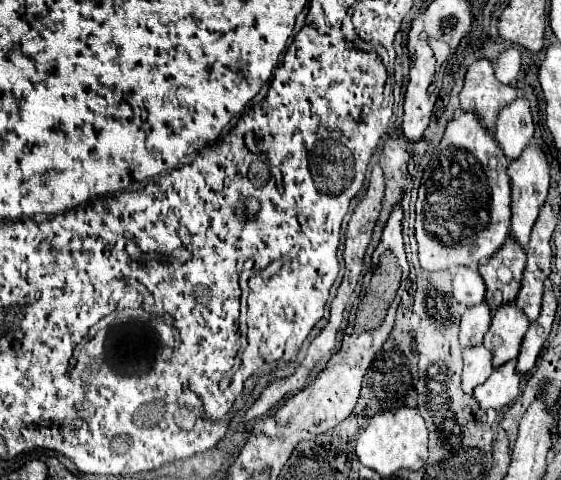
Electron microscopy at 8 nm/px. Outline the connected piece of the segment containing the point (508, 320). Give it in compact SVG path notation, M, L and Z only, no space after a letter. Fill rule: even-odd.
M516 302L502 304L494 310L492 324L484 336L484 346L492 352L494 366L500 366L518 356L528 326L530 320L516 306Z

